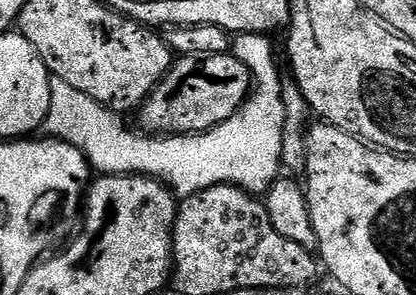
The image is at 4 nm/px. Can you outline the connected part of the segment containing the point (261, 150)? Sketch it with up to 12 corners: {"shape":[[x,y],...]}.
{"shape":[[271,36],[231,52],[252,73],[206,133],[149,135],[52,77],[42,129],[97,174],[155,177],[183,199],[282,173],[283,87]]}

